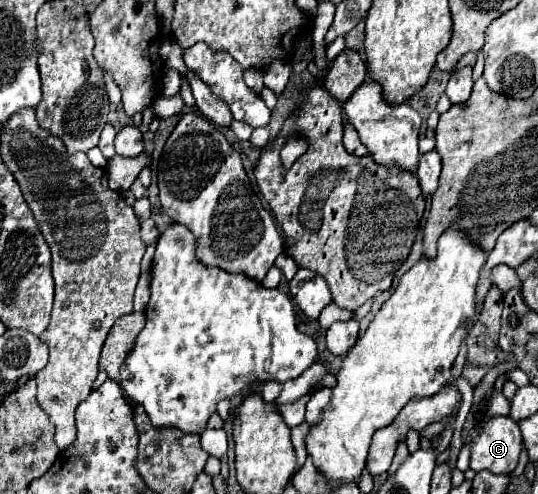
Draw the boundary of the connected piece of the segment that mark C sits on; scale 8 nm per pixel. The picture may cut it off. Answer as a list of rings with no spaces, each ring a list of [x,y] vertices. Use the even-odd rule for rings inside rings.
[[[510,416],[482,420],[480,430],[472,430],[466,440],[472,440],[470,468],[474,472],[490,470],[495,475],[511,474],[518,466],[522,436],[518,424]]]

